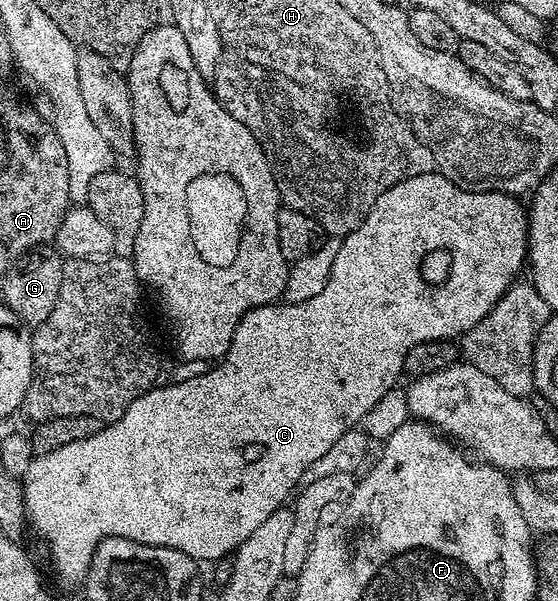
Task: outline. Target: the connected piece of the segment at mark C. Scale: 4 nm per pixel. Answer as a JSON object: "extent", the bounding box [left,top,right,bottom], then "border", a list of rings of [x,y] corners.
{"extent":[21,174,528,583],"border":[[[422,174],[421,176],[413,176],[401,180],[401,184],[397,184],[393,188],[389,188],[381,196],[377,196],[377,200],[373,204],[373,208],[365,216],[365,220],[353,232],[349,232],[341,239],[339,251],[333,260],[333,268],[329,272],[329,284],[325,284],[325,288],[321,292],[317,292],[317,296],[313,296],[313,300],[305,300],[304,302],[284,301],[282,304],[272,304],[270,306],[254,306],[249,312],[245,312],[243,319],[237,324],[237,328],[233,332],[233,340],[229,344],[226,354],[218,359],[217,364],[212,370],[207,370],[204,374],[195,374],[192,378],[187,378],[184,382],[174,380],[165,387],[152,386],[137,400],[133,400],[133,404],[129,404],[129,408],[125,408],[125,412],[115,422],[106,423],[93,436],[85,436],[85,440],[73,440],[73,444],[65,444],[65,448],[53,448],[53,452],[45,452],[44,454],[36,454],[34,460],[29,464],[29,472],[25,472],[21,479],[23,487],[23,503],[27,509],[27,517],[29,519],[30,529],[35,529],[41,537],[47,541],[47,550],[51,553],[51,566],[55,569],[55,574],[63,582],[82,583],[86,579],[89,572],[89,564],[93,564],[93,556],[95,550],[103,543],[104,538],[133,538],[141,544],[149,544],[150,546],[164,546],[165,548],[173,548],[185,552],[185,556],[194,558],[196,563],[215,562],[218,558],[226,559],[228,556],[234,555],[239,545],[245,540],[249,540],[249,535],[262,524],[269,516],[273,516],[273,512],[284,509],[287,497],[290,499],[296,493],[297,487],[303,482],[305,476],[305,468],[309,468],[309,464],[315,463],[324,452],[329,452],[329,448],[333,444],[337,444],[337,440],[341,440],[341,436],[345,436],[345,432],[356,429],[360,425],[359,421],[390,392],[395,386],[395,381],[399,377],[404,377],[405,356],[409,352],[409,348],[413,348],[417,344],[425,344],[426,342],[446,342],[448,340],[458,339],[460,336],[467,334],[469,328],[473,328],[477,324],[481,324],[481,320],[485,320],[485,316],[489,316],[489,312],[497,304],[497,300],[501,300],[501,296],[511,287],[512,281],[520,277],[519,269],[524,269],[525,263],[528,261],[527,252],[527,220],[528,211],[525,209],[518,197],[513,194],[502,194],[501,192],[473,192],[472,190],[463,190],[457,184],[453,184],[444,174]]]}

